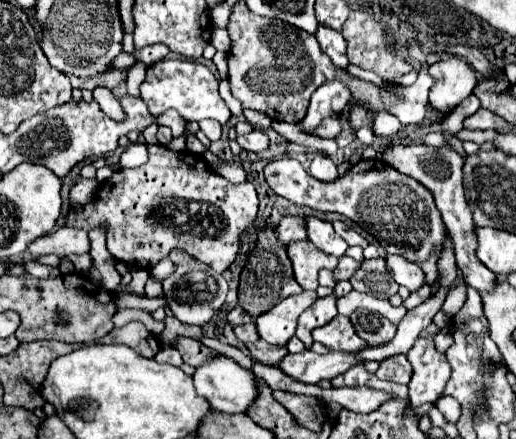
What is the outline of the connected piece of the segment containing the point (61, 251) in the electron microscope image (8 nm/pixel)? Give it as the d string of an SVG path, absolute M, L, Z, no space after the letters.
M65 226L65 228L59 228L55 234L33 240L33 244L29 244L29 254L33 258L39 258L43 254L69 256L69 254L87 254L89 248L91 244L85 230Z

